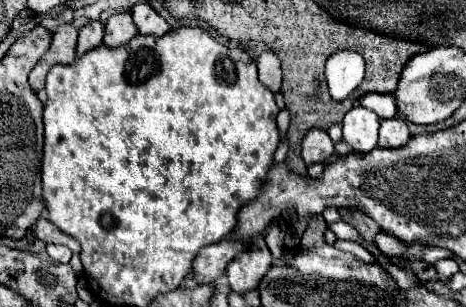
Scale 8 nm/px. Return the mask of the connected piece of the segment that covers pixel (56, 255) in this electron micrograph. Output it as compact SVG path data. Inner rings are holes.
M47 245L47 253L53 261L59 261L59 263L69 263L71 259L71 249L65 245Z

